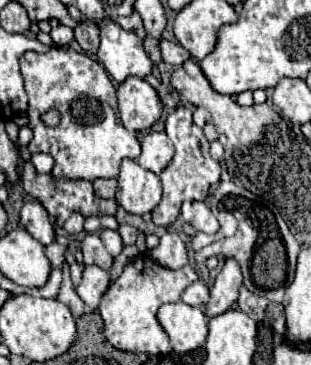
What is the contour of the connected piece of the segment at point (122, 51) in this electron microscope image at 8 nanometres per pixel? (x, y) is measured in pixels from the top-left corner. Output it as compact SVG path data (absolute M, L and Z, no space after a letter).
M113 21L101 25L97 61L117 83L123 83L131 75L145 79L153 69L153 61L145 51L143 39Z

